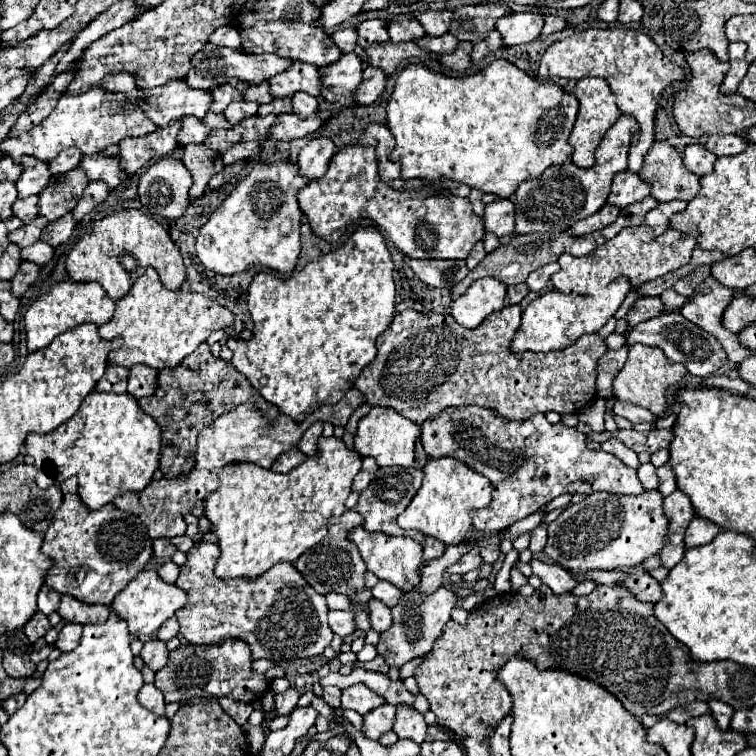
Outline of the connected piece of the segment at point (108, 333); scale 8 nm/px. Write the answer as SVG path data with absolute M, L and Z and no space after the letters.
M147 269L143 277L139 277L135 281L135 285L131 287L131 291L117 301L117 309L115 315L109 323L105 323L99 329L99 335L103 339L115 339L121 337L123 339L123 347L109 353L109 365L121 365L131 369L133 365L147 365L151 369L165 369L165 367L177 367L187 355L191 355L201 343L207 341L207 337L217 331L217 329L225 329L233 325L233 313L217 303L213 303L213 299L205 297L205 295L197 295L193 291L169 291L161 281L155 269Z

